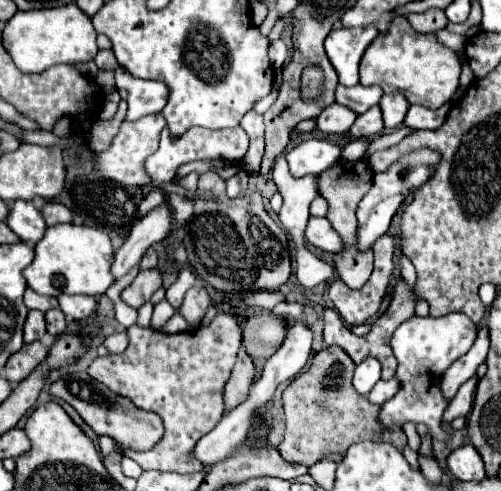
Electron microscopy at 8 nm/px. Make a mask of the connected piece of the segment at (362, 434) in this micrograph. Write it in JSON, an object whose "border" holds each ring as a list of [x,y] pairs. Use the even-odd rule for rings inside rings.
{"border":[[[325,347],[313,357],[311,367],[285,387],[283,409],[287,417],[287,429],[285,439],[279,445],[279,453],[285,461],[311,467],[325,455],[345,453],[353,443],[367,439],[385,441],[397,451],[403,451],[407,445],[403,429],[385,429],[377,423],[377,413],[381,407],[357,393],[353,387],[353,371],[355,363],[345,351],[341,351],[341,347]]]}

